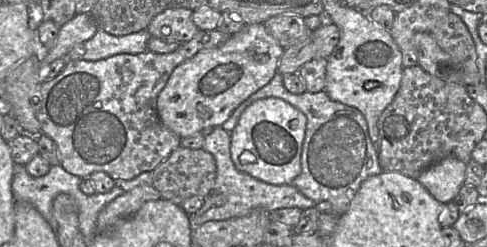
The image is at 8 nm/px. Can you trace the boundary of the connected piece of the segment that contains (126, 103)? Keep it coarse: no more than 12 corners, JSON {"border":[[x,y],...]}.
{"border":[[172,53],[68,59],[41,84],[41,133],[79,178],[131,180],[181,146],[158,95]]}

